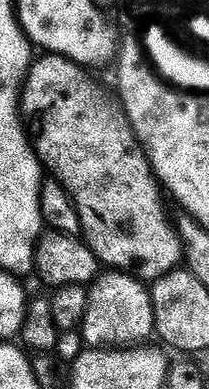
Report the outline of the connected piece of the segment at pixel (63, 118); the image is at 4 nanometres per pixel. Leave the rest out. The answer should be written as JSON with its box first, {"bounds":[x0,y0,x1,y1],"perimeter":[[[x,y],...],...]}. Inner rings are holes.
{"bounds":[20,54,184,282],"perimeter":[[[51,54],[43,55],[42,58],[35,59],[26,74],[20,89],[20,112],[27,121],[38,120],[38,137],[35,135],[32,140],[34,151],[43,169],[70,196],[79,214],[81,239],[85,240],[98,261],[107,269],[125,272],[143,282],[153,282],[175,271],[184,260],[182,242],[171,220],[169,222],[166,218],[166,210],[158,194],[159,181],[134,129],[129,123],[109,116],[98,105],[89,78],[74,61]]]}

